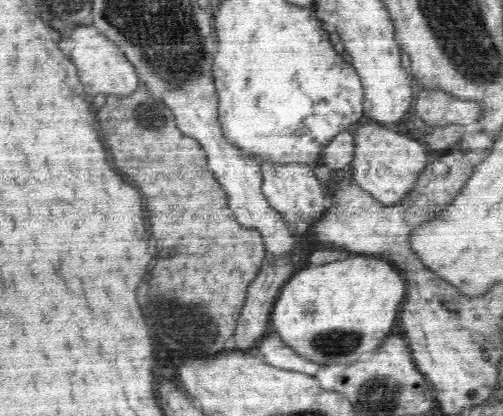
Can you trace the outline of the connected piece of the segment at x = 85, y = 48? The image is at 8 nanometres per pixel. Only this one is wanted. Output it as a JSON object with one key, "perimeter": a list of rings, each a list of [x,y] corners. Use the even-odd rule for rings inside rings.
{"perimeter":[[[95,26],[77,27],[77,31],[71,33],[71,40],[74,45],[71,59],[78,69],[78,76],[87,98],[91,99],[99,93],[108,97],[125,98],[133,94],[137,86],[141,85],[137,70],[125,57],[121,48]]]}

